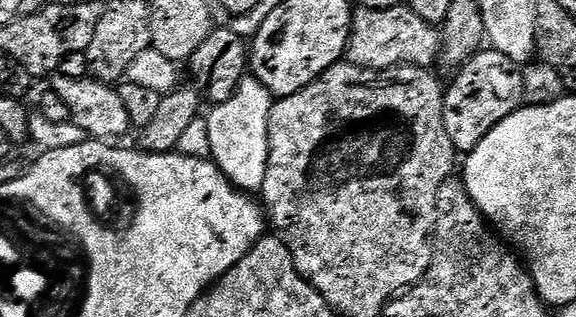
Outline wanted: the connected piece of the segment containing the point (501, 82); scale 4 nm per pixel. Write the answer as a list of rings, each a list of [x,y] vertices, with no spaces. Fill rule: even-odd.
[[[492,47],[478,51],[454,77],[443,93],[442,119],[454,149],[468,155],[500,121],[522,108],[523,79],[519,65]]]

